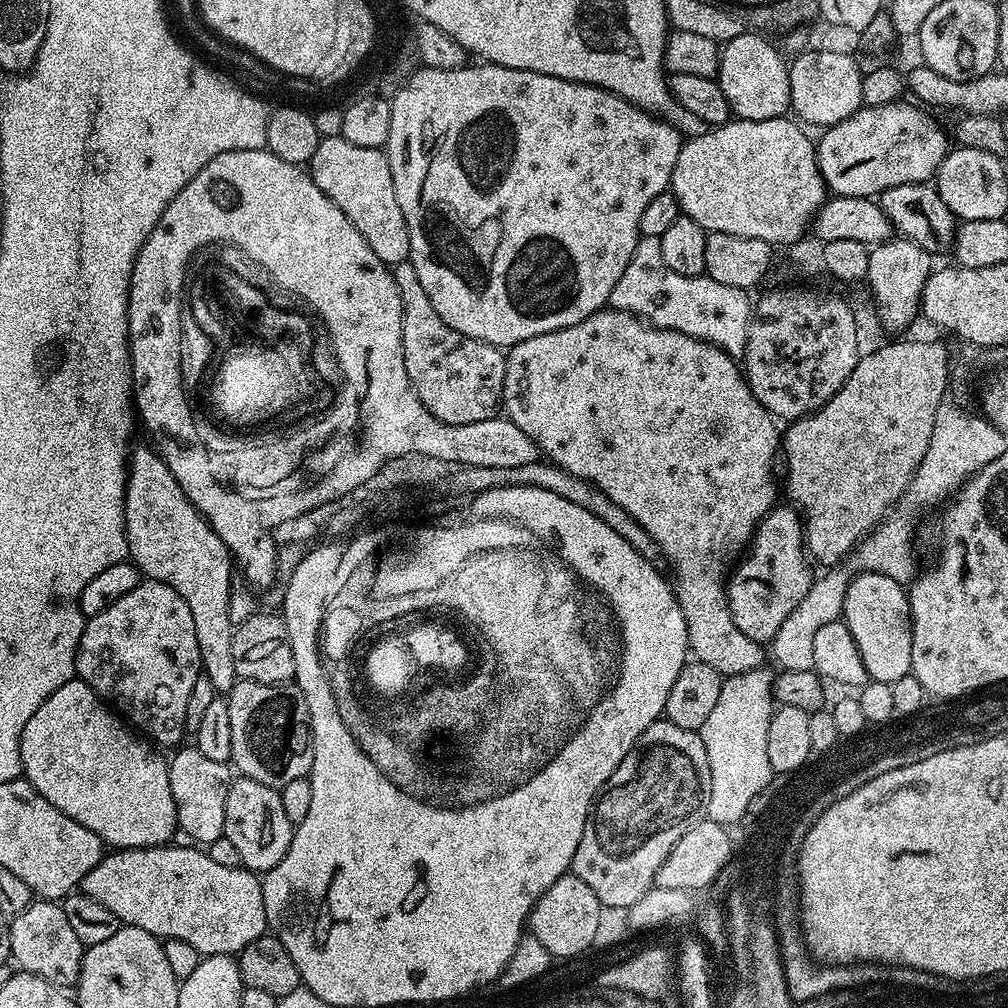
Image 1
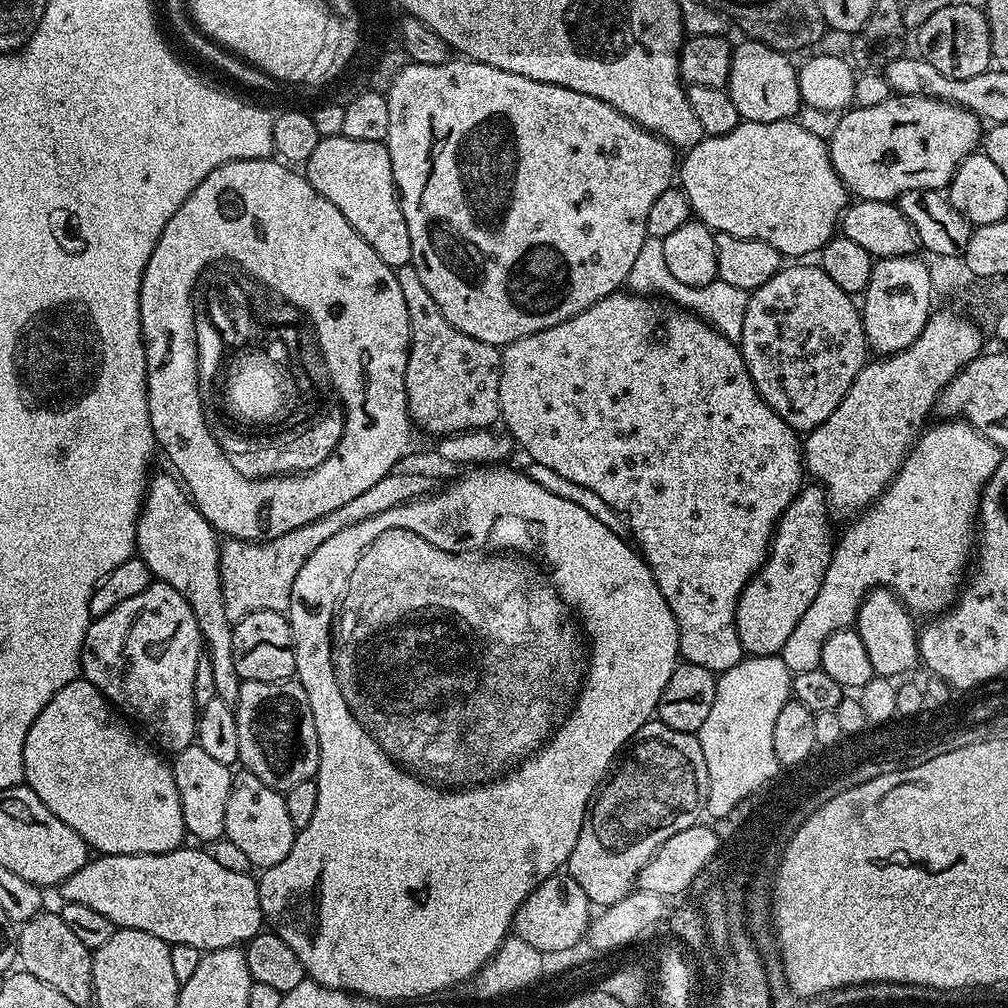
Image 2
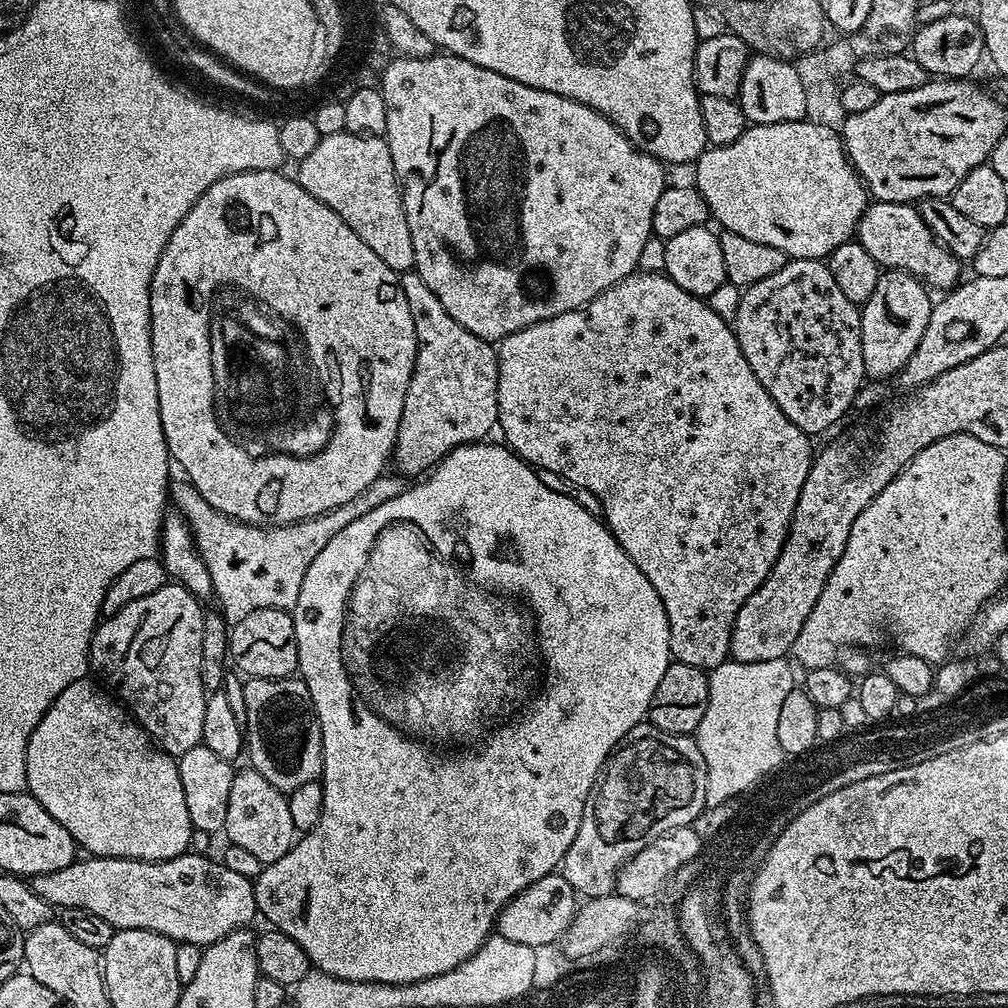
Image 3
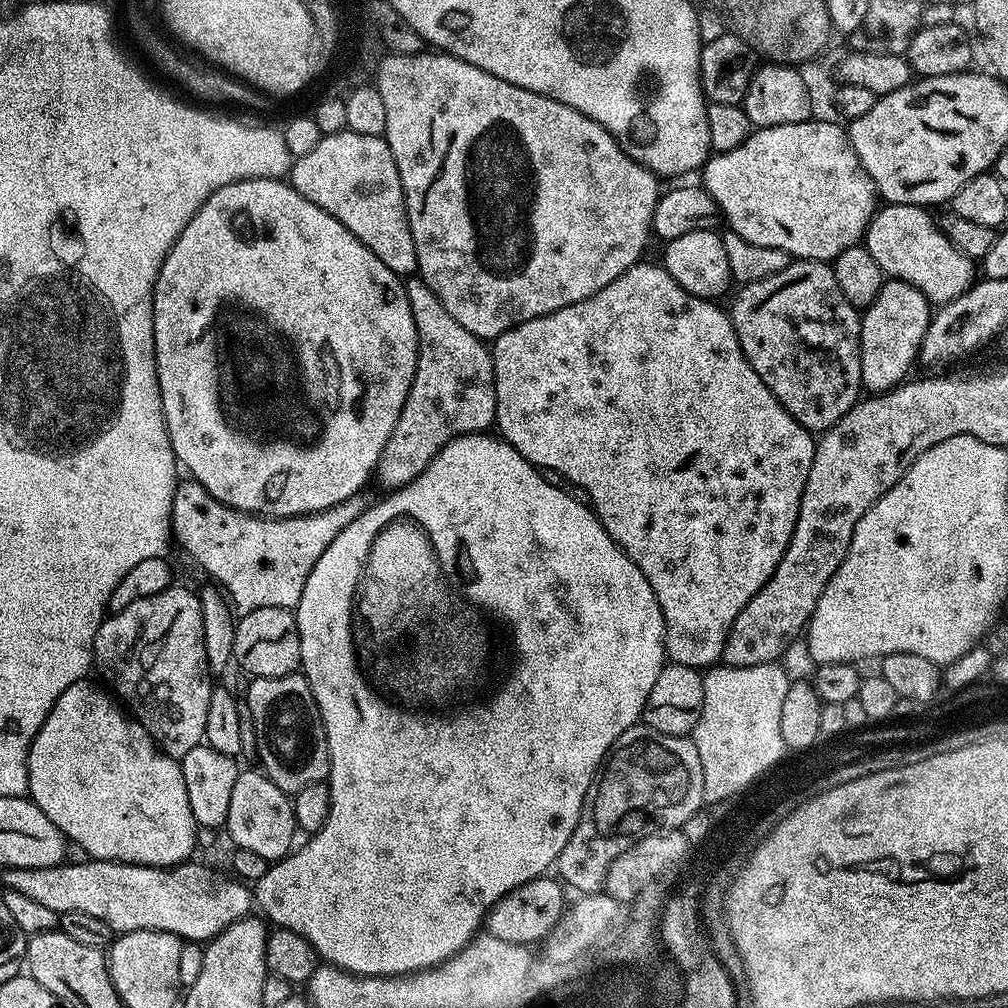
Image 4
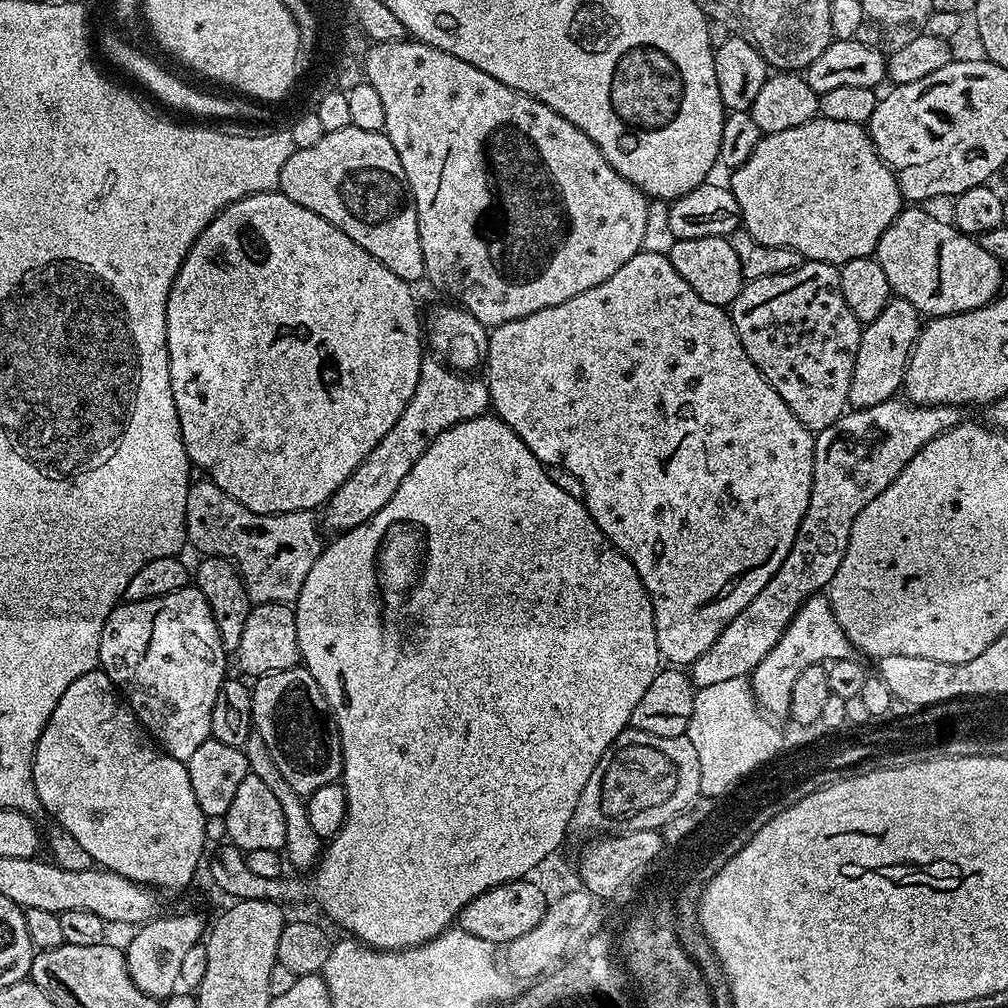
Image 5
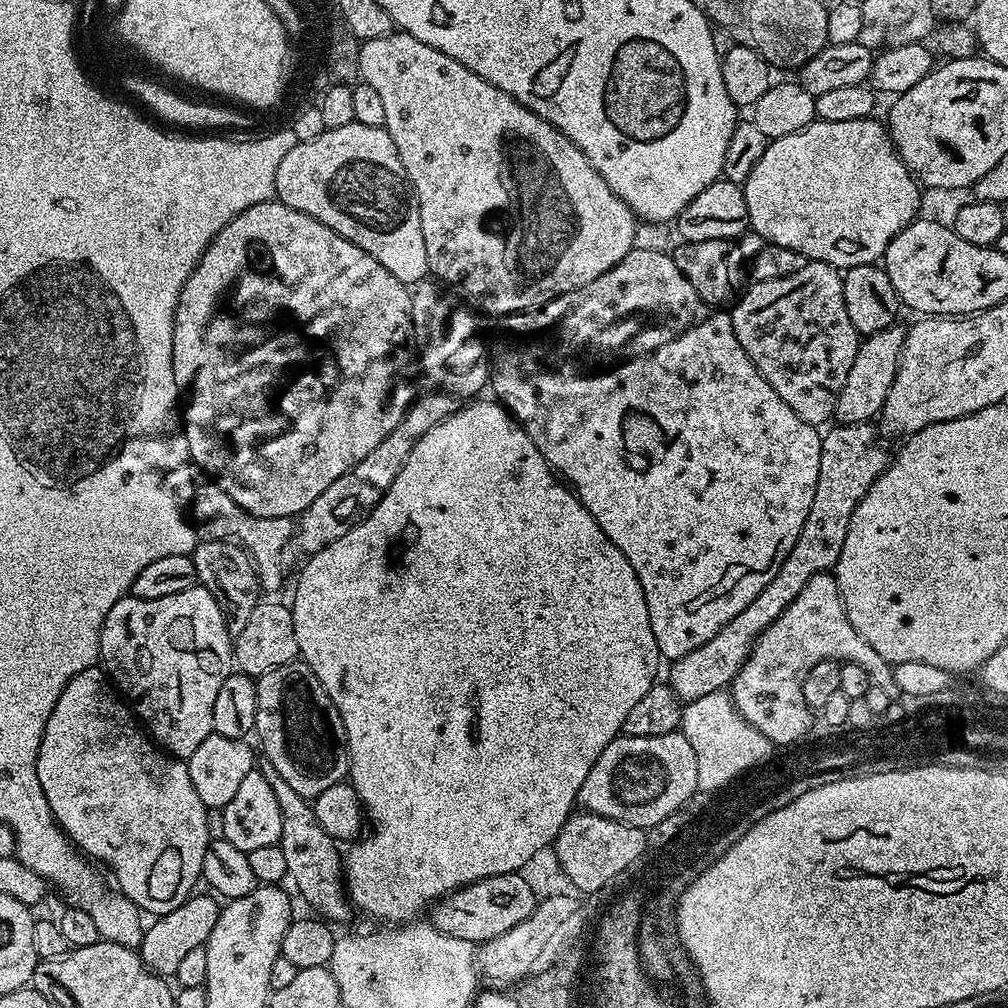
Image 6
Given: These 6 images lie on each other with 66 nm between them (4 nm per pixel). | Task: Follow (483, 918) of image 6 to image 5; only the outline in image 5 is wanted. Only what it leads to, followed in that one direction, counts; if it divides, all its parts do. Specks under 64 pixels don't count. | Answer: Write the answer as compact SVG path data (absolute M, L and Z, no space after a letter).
M532 879L511 880L478 894L478 898L474 898L460 911L458 927L464 932L474 934L474 938L486 938L486 942L506 946L514 938L526 934L526 930L538 926L538 922L546 914L549 903L545 889L540 888Z

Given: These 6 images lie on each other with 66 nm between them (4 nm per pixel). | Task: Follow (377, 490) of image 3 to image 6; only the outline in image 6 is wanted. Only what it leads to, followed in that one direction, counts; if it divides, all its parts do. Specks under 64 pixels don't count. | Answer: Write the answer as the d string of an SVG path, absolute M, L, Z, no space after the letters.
M214 482L197 485L193 491L190 512L197 524L201 537L212 540L229 540L243 545L256 565L261 587L265 590L278 589L289 576L293 575L296 565L295 525L291 517L262 518L243 510L221 487Z

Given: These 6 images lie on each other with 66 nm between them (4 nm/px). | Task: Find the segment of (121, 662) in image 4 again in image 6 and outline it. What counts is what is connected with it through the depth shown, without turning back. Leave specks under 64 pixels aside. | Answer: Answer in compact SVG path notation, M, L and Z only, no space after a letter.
M193 586L186 590L178 590L178 594L166 594L166 598L150 598L149 600L129 594L123 596L118 602L114 602L110 614L106 614L106 622L100 631L99 663L108 673L111 683L126 697L127 703L134 709L139 723L146 729L149 737L163 751L177 758L187 758L190 754L194 754L194 750L198 750L198 746L202 746L202 742L206 742L206 738L213 733L214 702L218 698L218 690L222 687L222 682L226 682L226 678L234 671L234 637L228 632L224 621L224 609L214 598L214 594L210 594L210 590Z

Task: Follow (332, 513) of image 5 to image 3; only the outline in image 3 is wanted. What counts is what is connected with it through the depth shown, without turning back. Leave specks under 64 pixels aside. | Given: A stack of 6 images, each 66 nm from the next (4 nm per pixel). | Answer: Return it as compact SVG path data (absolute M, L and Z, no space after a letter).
M417 272L403 273L400 285L406 294L406 302L410 302L410 318L414 318L416 327L416 361L410 386L406 386L406 402L402 402L402 418L398 422L391 459L394 464L396 460L395 471L399 475L420 478L459 444L474 444L491 437L488 435L498 424L498 358L496 348L489 341L478 338L478 334L470 334L466 326L458 326L458 322L446 314L446 306L438 302L434 290L422 282Z

